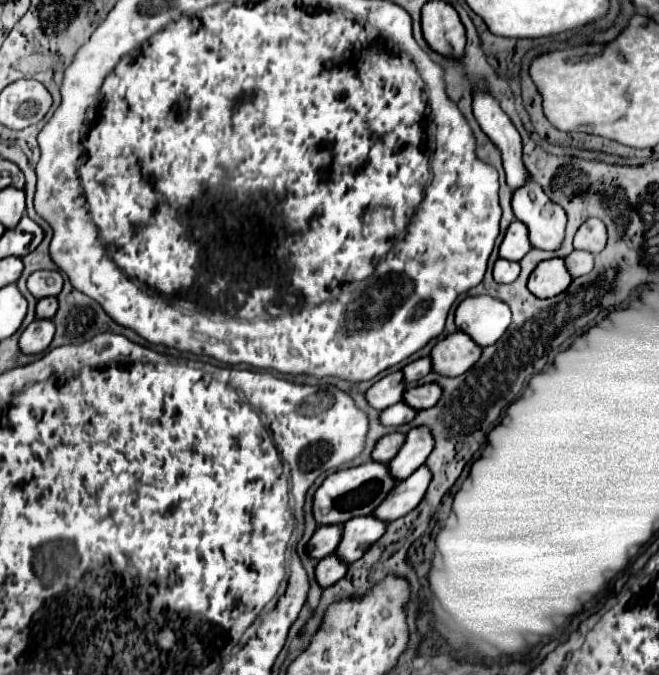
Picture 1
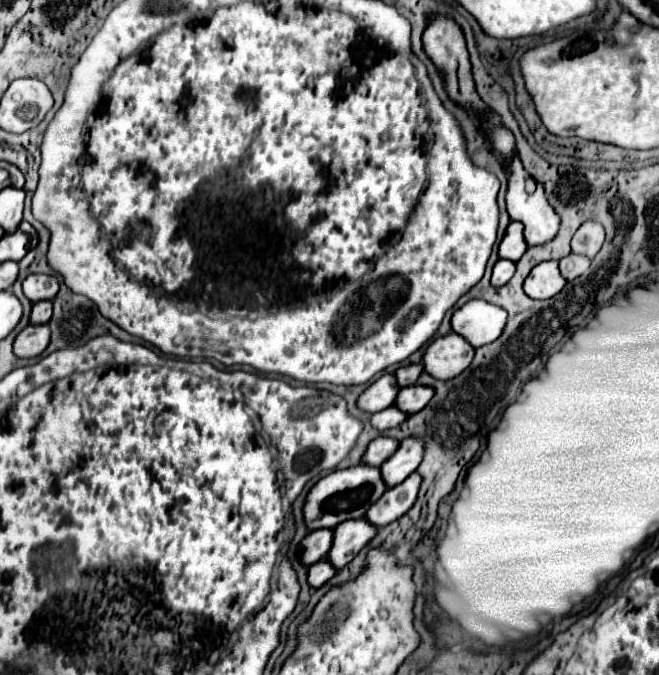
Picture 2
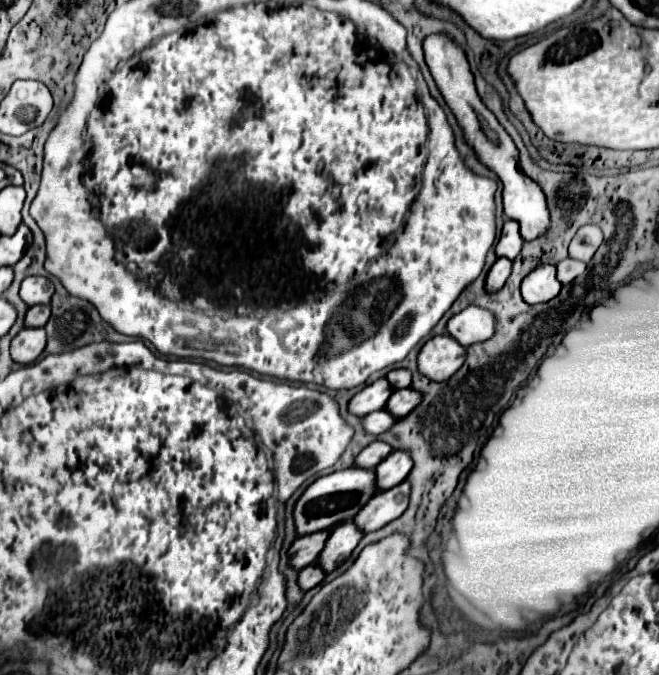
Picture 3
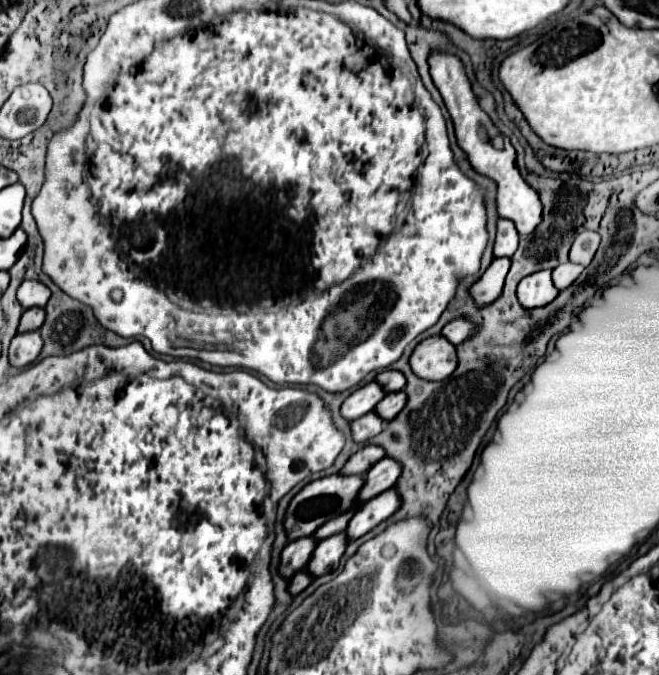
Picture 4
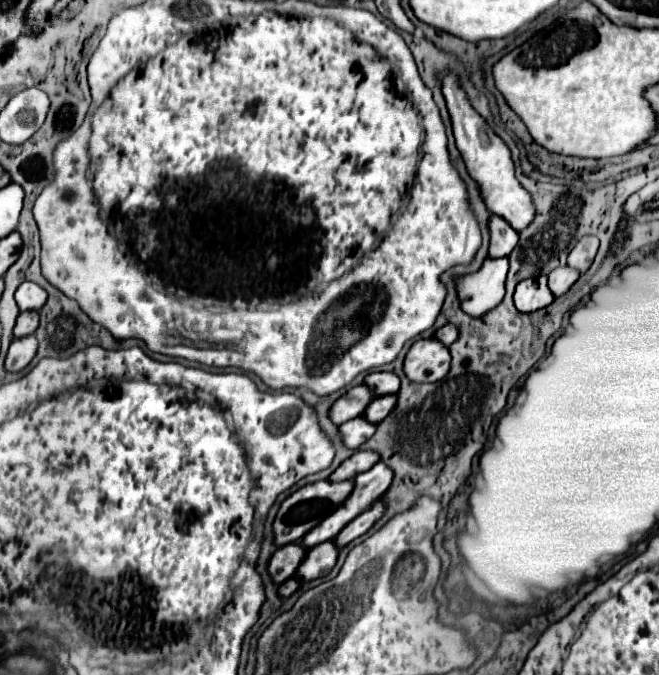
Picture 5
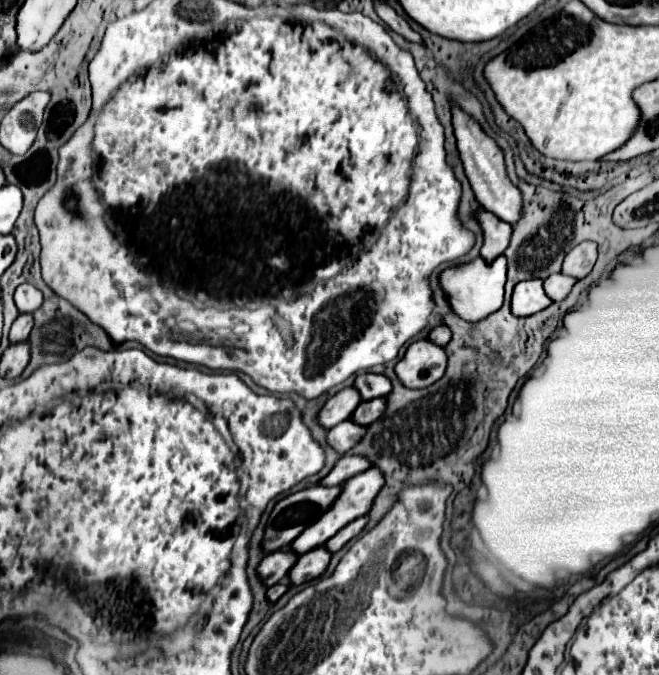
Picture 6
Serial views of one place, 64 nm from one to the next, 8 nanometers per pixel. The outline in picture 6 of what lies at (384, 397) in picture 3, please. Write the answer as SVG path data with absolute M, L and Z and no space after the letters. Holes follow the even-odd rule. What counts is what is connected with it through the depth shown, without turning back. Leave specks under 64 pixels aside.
M344 388L336 396L332 396L324 408L320 410L320 424L326 428L332 428L344 420L350 420L354 410L362 404L362 396L356 388Z

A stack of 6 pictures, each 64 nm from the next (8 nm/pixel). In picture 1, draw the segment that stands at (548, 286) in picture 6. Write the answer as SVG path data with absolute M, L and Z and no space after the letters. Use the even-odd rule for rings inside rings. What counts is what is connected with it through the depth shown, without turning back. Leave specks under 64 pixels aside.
M574 250L570 256L566 256L566 268L574 278L590 274L594 268L594 254L586 250Z

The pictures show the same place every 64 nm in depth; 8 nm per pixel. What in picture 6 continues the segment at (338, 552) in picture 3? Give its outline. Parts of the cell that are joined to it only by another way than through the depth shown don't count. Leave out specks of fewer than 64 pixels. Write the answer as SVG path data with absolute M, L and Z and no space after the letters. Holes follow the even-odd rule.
M320 546L316 550L312 550L312 552L306 552L306 554L298 556L294 568L288 574L290 584L298 586L298 584L312 582L312 580L320 578L326 572L330 560L332 560L332 552L328 552L326 546Z

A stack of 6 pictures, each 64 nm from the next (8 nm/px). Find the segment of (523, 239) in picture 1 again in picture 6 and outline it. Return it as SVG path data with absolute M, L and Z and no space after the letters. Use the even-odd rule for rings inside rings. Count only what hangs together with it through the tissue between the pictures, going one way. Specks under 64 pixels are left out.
M480 210L478 220L484 230L484 246L480 254L484 260L496 260L510 246L512 226L488 210Z

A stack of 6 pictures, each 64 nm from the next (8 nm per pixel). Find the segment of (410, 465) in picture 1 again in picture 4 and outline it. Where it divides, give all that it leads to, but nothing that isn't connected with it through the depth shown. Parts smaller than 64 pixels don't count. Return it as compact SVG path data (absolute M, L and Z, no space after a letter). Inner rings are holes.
M382 458L370 472L368 472L368 484L364 484L364 502L382 494L384 490L392 488L396 480L402 474L402 464L392 458Z

